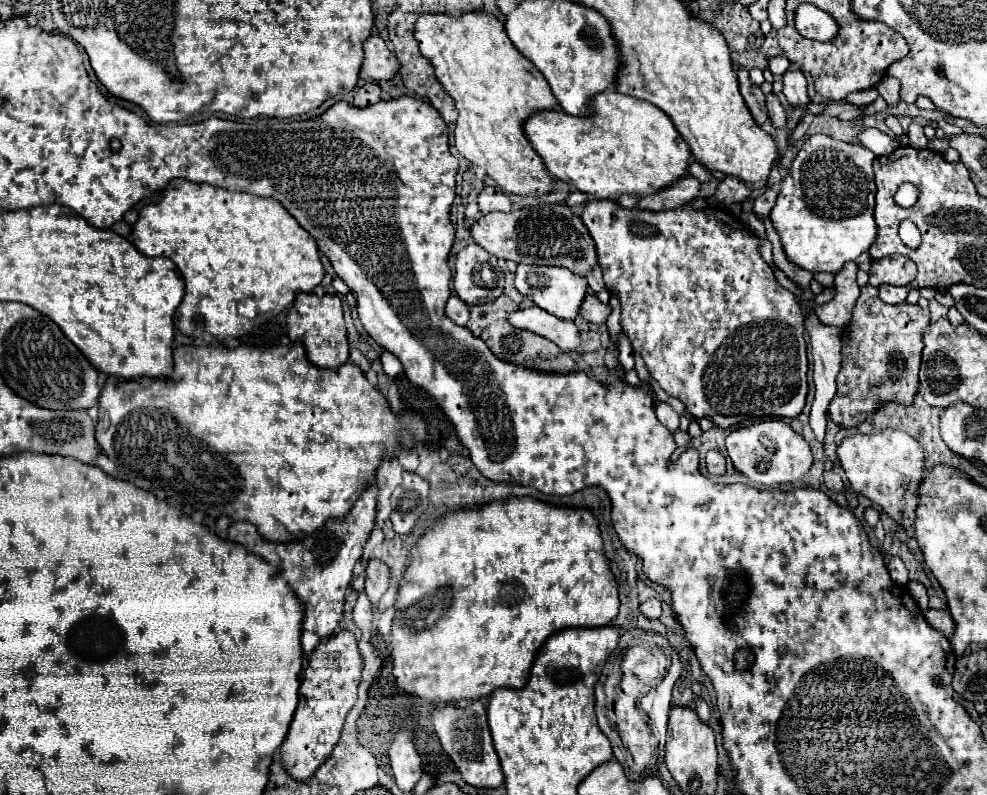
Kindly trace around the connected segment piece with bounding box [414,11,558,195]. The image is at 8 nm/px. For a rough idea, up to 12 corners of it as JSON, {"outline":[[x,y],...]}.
{"outline":[[486,11],[422,13],[456,149],[506,193],[552,177],[524,137],[558,103]]}

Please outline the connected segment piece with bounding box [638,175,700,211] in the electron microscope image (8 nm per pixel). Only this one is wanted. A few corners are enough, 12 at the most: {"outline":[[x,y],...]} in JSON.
{"outline":[[694,175],[642,197],[638,207],[650,211],[674,209],[700,193]]}

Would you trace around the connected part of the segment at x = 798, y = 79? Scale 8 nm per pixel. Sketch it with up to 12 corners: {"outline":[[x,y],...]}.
{"outline":[[798,69],[784,73],[784,95],[792,107],[810,103],[806,77]]}

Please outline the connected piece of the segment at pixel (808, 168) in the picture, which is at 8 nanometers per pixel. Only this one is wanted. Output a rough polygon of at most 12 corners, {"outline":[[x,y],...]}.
{"outline":[[812,135],[770,219],[836,273],[876,241],[874,153]]}

